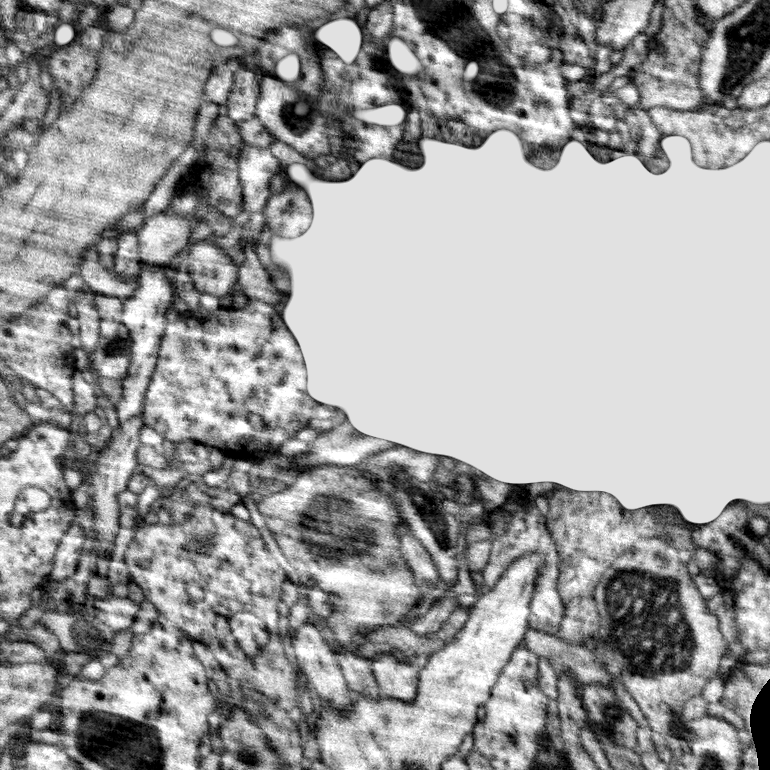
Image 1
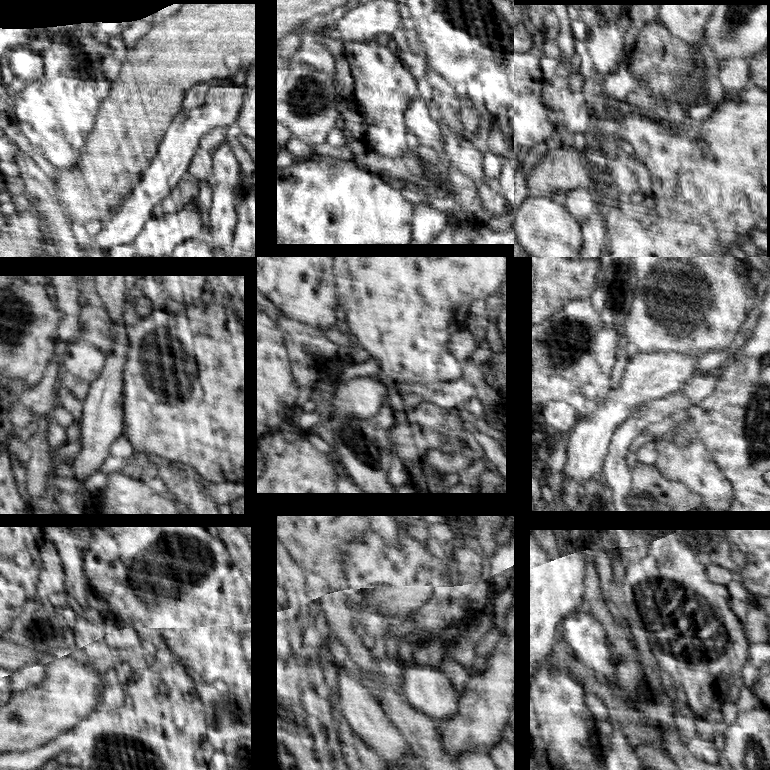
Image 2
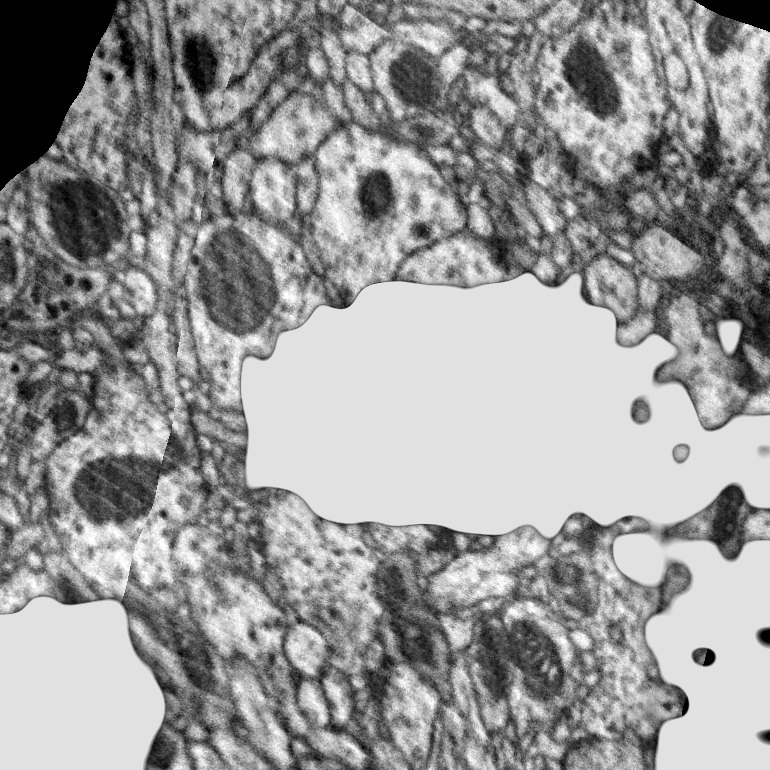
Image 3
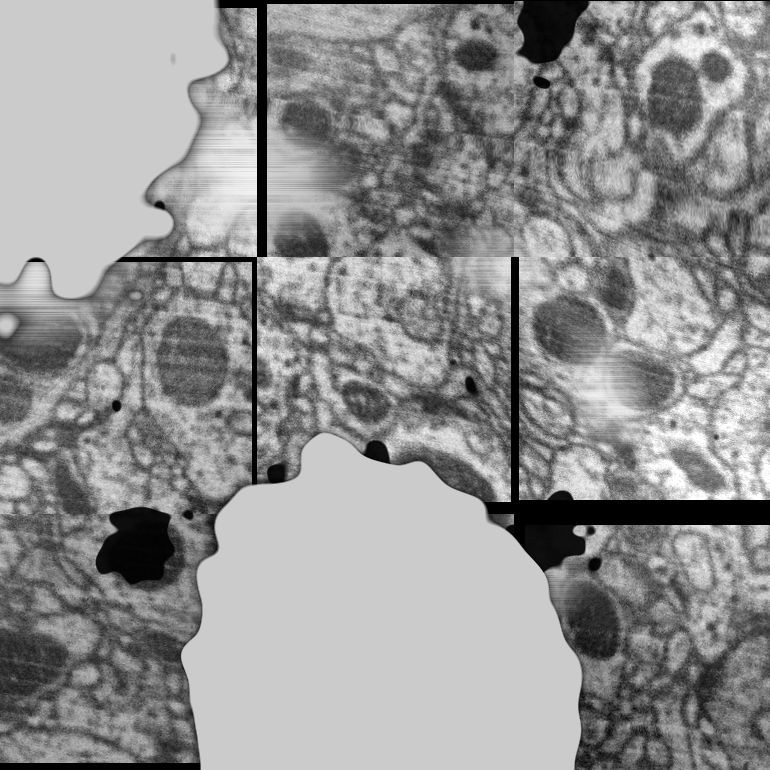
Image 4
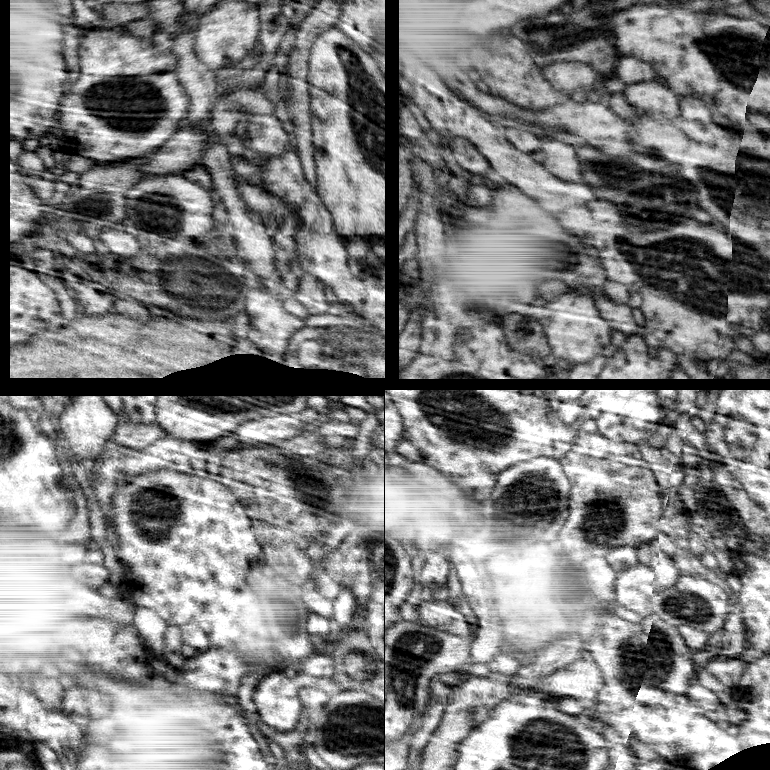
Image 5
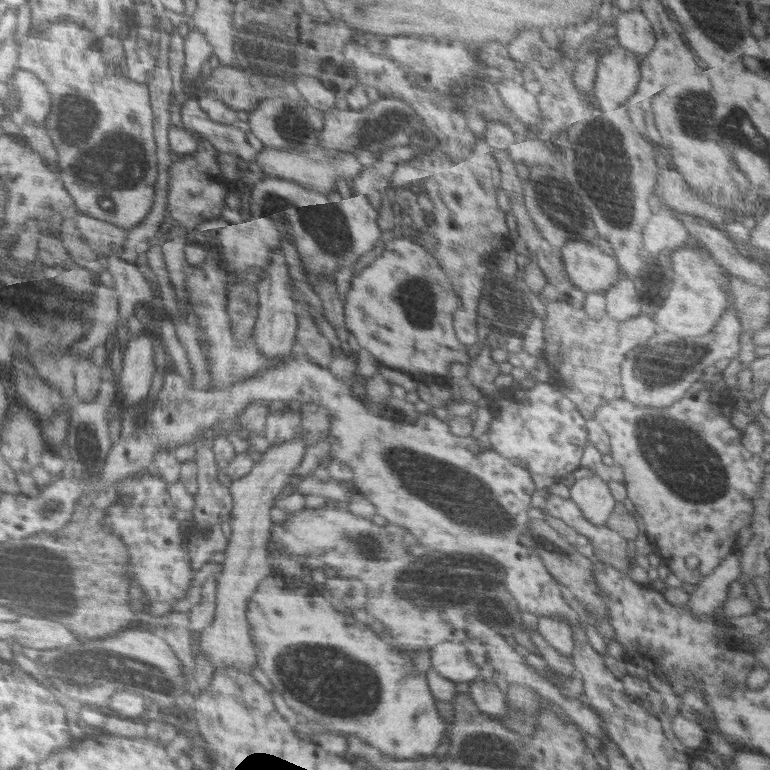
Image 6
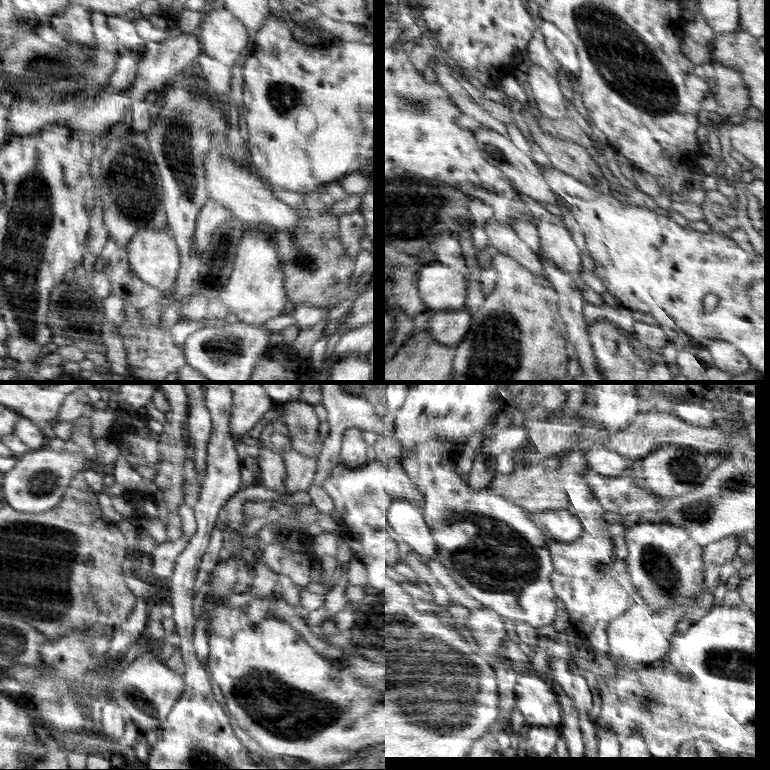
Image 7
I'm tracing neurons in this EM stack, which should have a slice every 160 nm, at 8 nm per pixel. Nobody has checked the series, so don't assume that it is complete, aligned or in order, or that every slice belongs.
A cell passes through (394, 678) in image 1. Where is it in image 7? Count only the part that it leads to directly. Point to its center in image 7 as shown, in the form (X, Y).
(445, 289)

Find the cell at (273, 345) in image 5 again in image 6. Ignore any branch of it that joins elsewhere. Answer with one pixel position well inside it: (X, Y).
(215, 17)

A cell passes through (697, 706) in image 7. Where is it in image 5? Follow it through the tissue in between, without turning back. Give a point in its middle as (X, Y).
(14, 94)

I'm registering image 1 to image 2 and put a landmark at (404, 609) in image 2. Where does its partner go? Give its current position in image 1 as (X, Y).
(378, 609)

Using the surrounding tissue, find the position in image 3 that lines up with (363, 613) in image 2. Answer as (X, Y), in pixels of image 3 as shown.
(262, 556)

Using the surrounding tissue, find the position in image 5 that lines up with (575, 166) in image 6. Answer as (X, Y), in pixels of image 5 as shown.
(677, 640)

